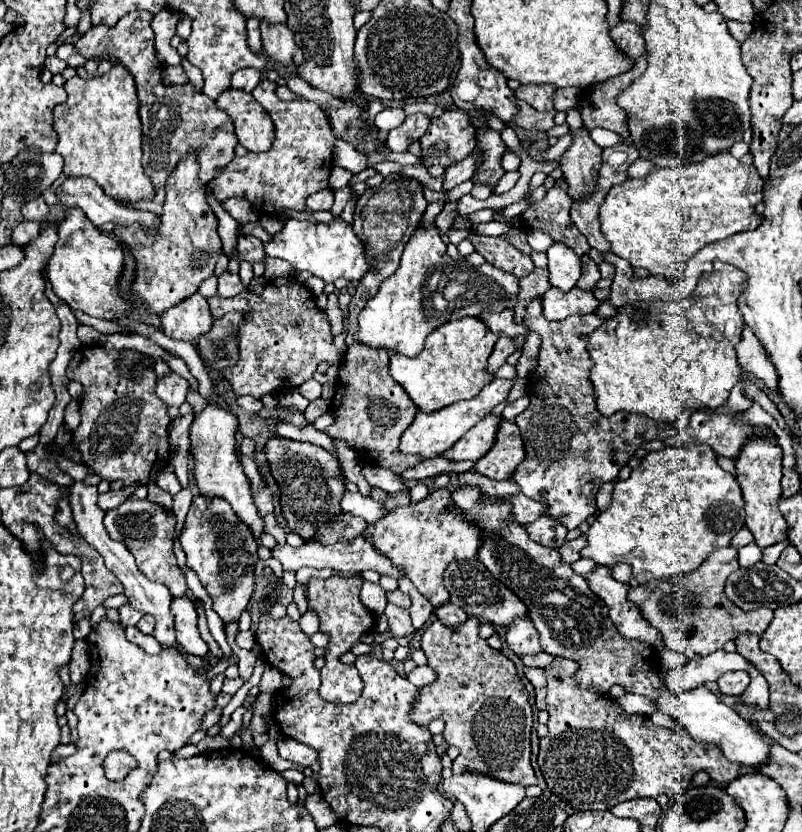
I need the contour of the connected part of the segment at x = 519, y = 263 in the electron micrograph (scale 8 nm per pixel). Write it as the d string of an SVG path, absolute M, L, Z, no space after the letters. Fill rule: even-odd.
M472 235L472 245L476 247L476 253L480 253L490 265L512 273L514 277L526 277L534 263L528 255L520 253L516 247L512 247L502 237L486 237L486 235Z

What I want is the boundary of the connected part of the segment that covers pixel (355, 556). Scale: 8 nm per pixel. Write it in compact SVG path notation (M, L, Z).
M364 535L356 537L352 543L336 543L336 545L320 545L320 543L304 543L302 547L290 547L290 545L278 545L272 549L272 557L276 557L286 571L298 571L300 567L316 567L316 569L336 569L336 571L368 571L374 569L380 575L392 575L394 579L402 577L402 569L396 569L388 557L376 553L376 549L370 545L370 541L364 539Z

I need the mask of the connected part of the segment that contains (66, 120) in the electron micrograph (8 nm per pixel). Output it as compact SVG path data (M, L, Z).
M116 61L112 69L100 77L80 79L76 75L68 79L64 83L64 89L68 93L66 107L62 103L54 111L54 127L58 131L56 153L64 157L64 173L68 177L78 177L78 175L92 177L104 189L104 193L120 201L136 203L140 199L152 199L154 187L150 177L142 169L142 123L138 115L138 97L136 97L134 77L130 75L130 71Z

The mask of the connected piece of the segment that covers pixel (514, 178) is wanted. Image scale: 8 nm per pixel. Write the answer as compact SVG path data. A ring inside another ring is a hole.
M507 171L498 182L499 187L503 191L493 191L495 194L501 195L512 189L520 177L518 171Z

